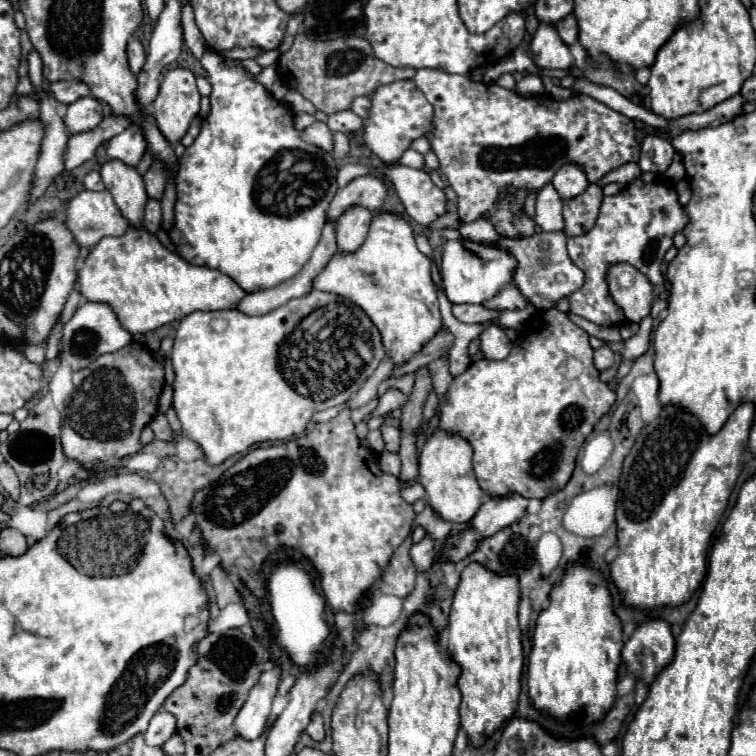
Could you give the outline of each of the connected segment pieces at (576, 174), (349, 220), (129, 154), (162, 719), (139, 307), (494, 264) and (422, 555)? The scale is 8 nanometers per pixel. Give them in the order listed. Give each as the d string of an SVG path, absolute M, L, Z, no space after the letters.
M562 166L552 178L552 186L562 200L572 200L588 188L588 180L584 178L584 170L580 170L580 166Z
M354 206L352 210L344 212L336 224L338 252L356 252L368 236L370 222L370 210L364 210L362 206Z
M132 124L122 134L112 138L108 142L108 150L106 150L110 160L120 160L128 166L138 166L144 152L146 152L146 146L144 146L144 136L140 130L140 124Z
M156 712L144 732L144 742L148 746L162 746L172 734L176 734L176 718L172 718L172 714Z
M132 226L124 236L98 242L84 264L78 266L78 288L88 302L108 304L130 334L146 334L196 310L230 310L232 302L246 294L226 274L186 262L164 248L154 234Z
M450 240L444 246L440 274L446 298L452 304L482 304L508 284L508 274L512 274L512 258L508 258L508 254L500 254L494 244L484 246L470 240Z
M426 536L420 544L412 546L410 558L412 558L418 572L424 572L432 566L432 562L434 562L434 542L430 540L430 536Z

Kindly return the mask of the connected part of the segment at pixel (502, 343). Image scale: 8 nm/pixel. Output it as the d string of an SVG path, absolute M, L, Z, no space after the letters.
M488 324L486 330L480 334L480 350L488 360L502 360L510 354L512 342L500 326Z

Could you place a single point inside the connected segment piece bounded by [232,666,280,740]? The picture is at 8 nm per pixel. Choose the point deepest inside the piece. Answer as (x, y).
(249, 724)

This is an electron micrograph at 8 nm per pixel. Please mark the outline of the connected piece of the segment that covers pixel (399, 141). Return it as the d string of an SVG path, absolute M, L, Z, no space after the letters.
M396 80L392 84L378 86L370 94L370 102L372 106L368 110L368 116L364 118L362 140L370 148L370 152L384 164L398 164L404 150L408 150L416 138L432 132L434 108L412 80Z

